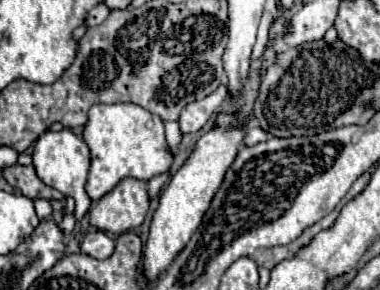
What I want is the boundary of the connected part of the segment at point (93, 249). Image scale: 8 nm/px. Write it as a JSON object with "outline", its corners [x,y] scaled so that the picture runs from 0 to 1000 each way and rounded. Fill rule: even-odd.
{"outline":[[[253,797],[253,803],[232,803],[211,852],[221,879],[237,879],[247,893],[284,893],[300,866],[300,831],[279,803]]]}

